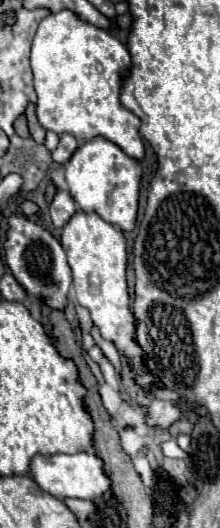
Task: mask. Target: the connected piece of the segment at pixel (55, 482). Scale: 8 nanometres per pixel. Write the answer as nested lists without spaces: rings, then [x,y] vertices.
[[[74,453],[74,455],[36,455],[30,463],[30,477],[36,481],[40,489],[46,493],[64,499],[64,497],[78,497],[78,499],[98,499],[110,487],[110,479],[102,471],[102,459],[88,453]]]

